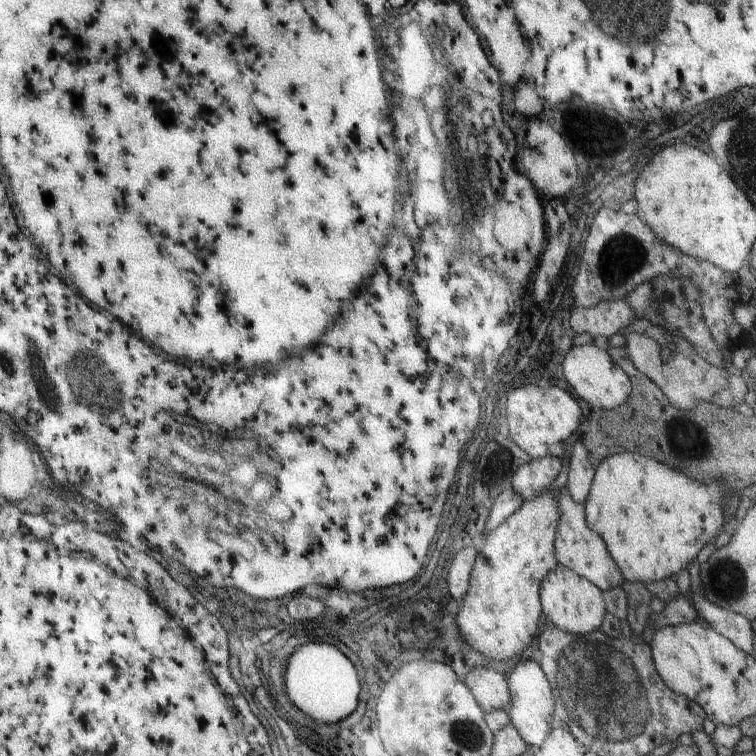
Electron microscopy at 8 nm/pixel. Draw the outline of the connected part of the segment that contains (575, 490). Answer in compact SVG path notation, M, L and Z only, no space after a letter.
M580 439L575 442L571 457L567 464L567 480L558 493L565 493L575 504L583 505L593 480L594 467L587 462L587 450L583 448Z

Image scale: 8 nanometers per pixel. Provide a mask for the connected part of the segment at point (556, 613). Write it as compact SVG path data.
M559 564L545 574L538 588L541 612L547 624L559 628L562 632L580 636L600 629L606 614L601 594L593 584Z

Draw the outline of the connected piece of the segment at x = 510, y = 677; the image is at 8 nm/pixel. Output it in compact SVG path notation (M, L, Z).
M533 660L517 663L504 677L510 694L507 710L509 725L521 737L529 751L537 749L551 730L551 712L555 698L550 684L538 663Z

